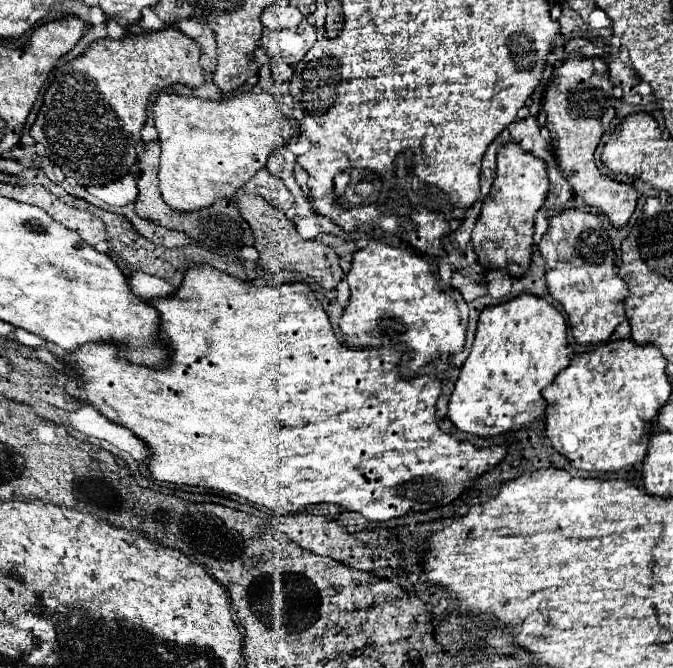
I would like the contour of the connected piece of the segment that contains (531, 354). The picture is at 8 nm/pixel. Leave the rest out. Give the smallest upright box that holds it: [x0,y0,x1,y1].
[448,292,570,436]

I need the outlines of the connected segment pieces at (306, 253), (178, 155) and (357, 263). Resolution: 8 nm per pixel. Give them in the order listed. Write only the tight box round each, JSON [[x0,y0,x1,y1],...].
[[236,190,342,290],[152,92,292,212],[340,240,468,370]]

